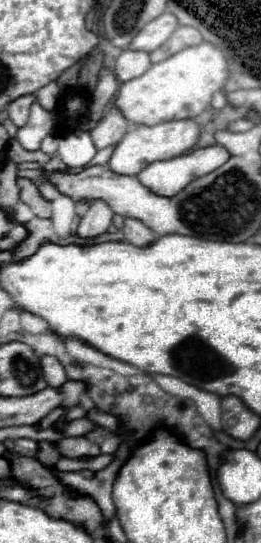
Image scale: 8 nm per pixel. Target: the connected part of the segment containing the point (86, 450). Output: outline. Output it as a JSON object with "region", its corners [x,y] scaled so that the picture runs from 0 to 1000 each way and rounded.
{"region":[[[253,805],[253,808],[230,808],[215,823],[245,842],[268,842],[268,845],[383,838],[383,823],[345,816],[330,805]]]}

